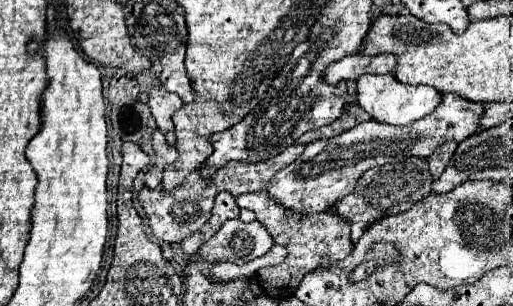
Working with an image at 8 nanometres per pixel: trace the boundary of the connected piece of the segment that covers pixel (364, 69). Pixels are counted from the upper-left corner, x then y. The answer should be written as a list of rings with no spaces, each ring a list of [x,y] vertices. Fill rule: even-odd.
[[[380,54],[380,56],[346,56],[338,62],[332,62],[328,70],[324,70],[324,82],[336,86],[342,80],[356,80],[364,74],[390,74],[396,66],[396,56]]]

